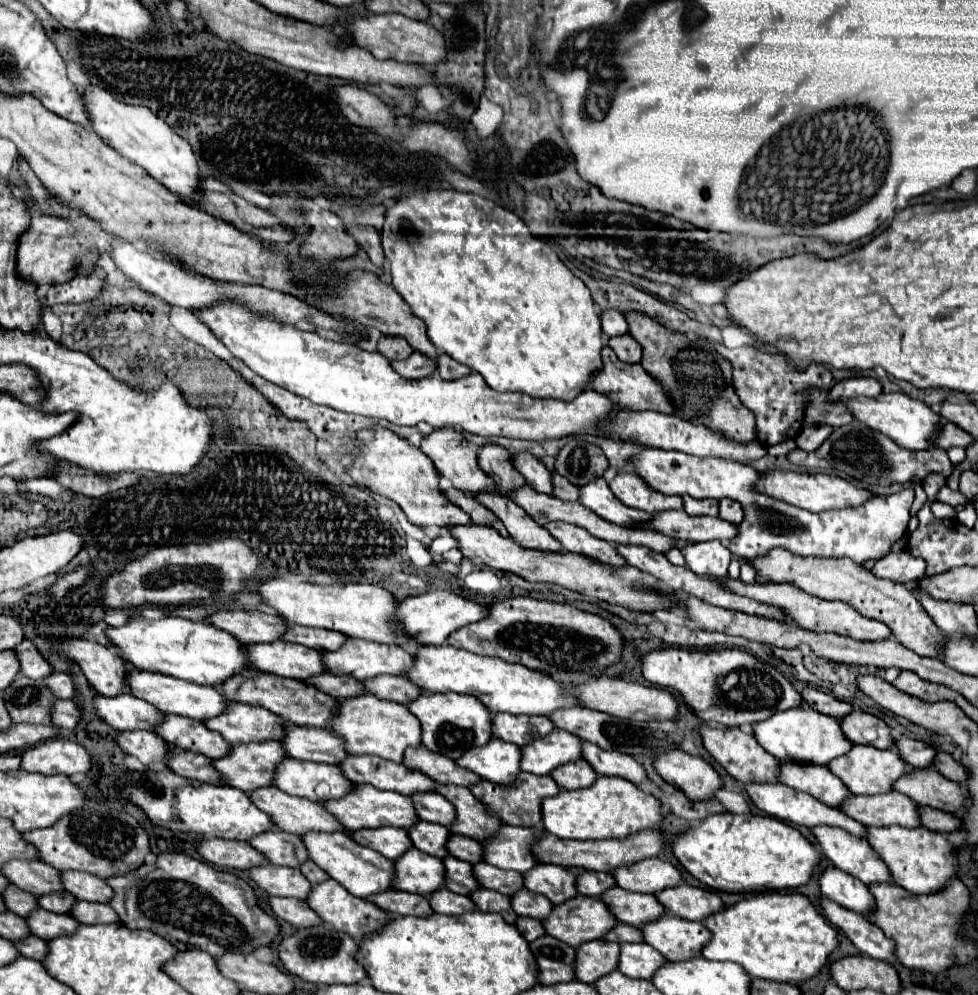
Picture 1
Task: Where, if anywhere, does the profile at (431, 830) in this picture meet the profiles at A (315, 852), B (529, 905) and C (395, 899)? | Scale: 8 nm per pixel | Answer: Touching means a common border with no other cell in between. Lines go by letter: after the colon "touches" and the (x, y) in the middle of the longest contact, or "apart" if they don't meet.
A: apart
B: apart
C: apart

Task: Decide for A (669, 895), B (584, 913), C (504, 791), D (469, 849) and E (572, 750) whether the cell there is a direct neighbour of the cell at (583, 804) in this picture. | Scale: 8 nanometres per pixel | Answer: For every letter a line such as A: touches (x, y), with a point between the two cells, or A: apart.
A: apart
B: apart
C: touches (540, 806)
D: apart
E: apart

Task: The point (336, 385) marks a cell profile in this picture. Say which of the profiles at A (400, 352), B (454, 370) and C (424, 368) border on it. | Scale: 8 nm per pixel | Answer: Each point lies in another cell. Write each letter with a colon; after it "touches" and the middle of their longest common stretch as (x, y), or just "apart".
A: touches (384, 356)
B: touches (452, 379)
C: touches (406, 376)

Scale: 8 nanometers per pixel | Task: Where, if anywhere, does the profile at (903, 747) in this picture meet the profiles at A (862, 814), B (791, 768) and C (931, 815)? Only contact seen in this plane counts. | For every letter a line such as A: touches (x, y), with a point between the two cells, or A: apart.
A: apart
B: apart
C: apart

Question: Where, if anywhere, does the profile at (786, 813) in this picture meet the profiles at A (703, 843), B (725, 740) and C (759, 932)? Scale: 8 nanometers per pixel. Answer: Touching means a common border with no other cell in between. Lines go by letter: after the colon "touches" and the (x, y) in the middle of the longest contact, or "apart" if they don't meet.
A: touches (774, 817)
B: touches (760, 781)
C: apart

